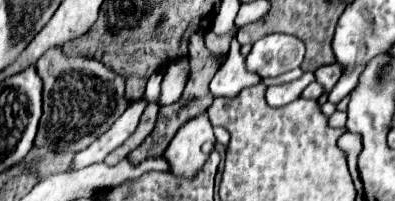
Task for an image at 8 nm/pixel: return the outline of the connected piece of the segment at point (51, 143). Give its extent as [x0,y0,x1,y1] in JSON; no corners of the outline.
[35,46,129,152]

